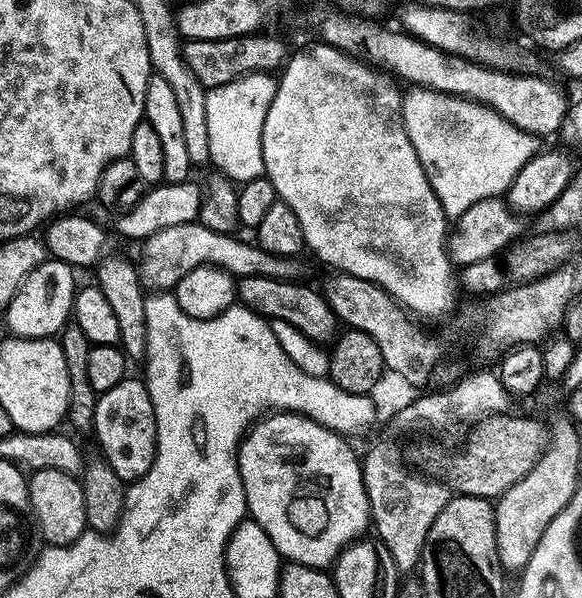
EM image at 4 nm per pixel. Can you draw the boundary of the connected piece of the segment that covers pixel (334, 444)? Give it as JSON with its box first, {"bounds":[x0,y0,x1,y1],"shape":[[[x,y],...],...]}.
{"bounds":[237,412,371,546],"shape":[[[273,412],[260,417],[245,433],[245,439],[241,441],[237,449],[237,468],[241,472],[241,479],[245,482],[245,503],[247,512],[253,518],[265,518],[261,516],[273,516],[271,523],[271,532],[274,537],[286,536],[289,540],[338,540],[338,545],[344,546],[354,538],[360,537],[361,532],[371,524],[369,515],[369,499],[365,483],[361,477],[362,461],[359,456],[353,453],[353,448],[348,439],[339,432],[333,432],[330,428],[325,428],[322,424],[315,423],[311,418],[300,416],[298,412]]]}

